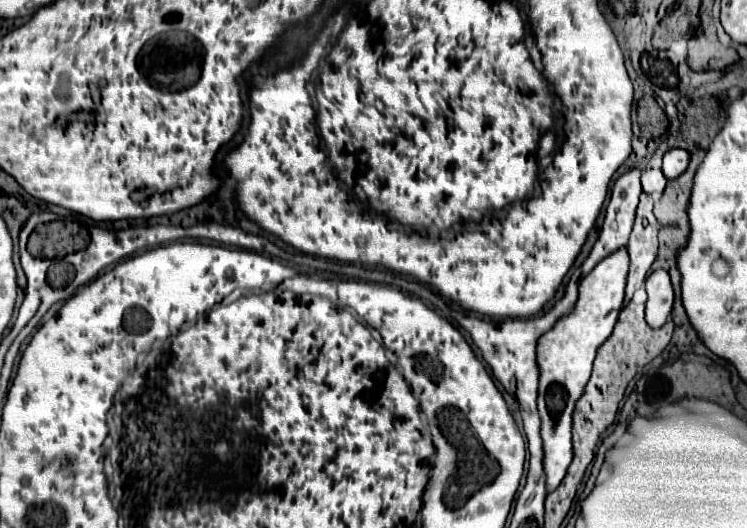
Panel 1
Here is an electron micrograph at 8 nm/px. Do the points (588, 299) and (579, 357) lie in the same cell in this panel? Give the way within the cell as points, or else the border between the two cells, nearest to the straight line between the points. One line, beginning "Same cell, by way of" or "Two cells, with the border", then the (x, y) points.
Same cell, by way of (585, 328)

